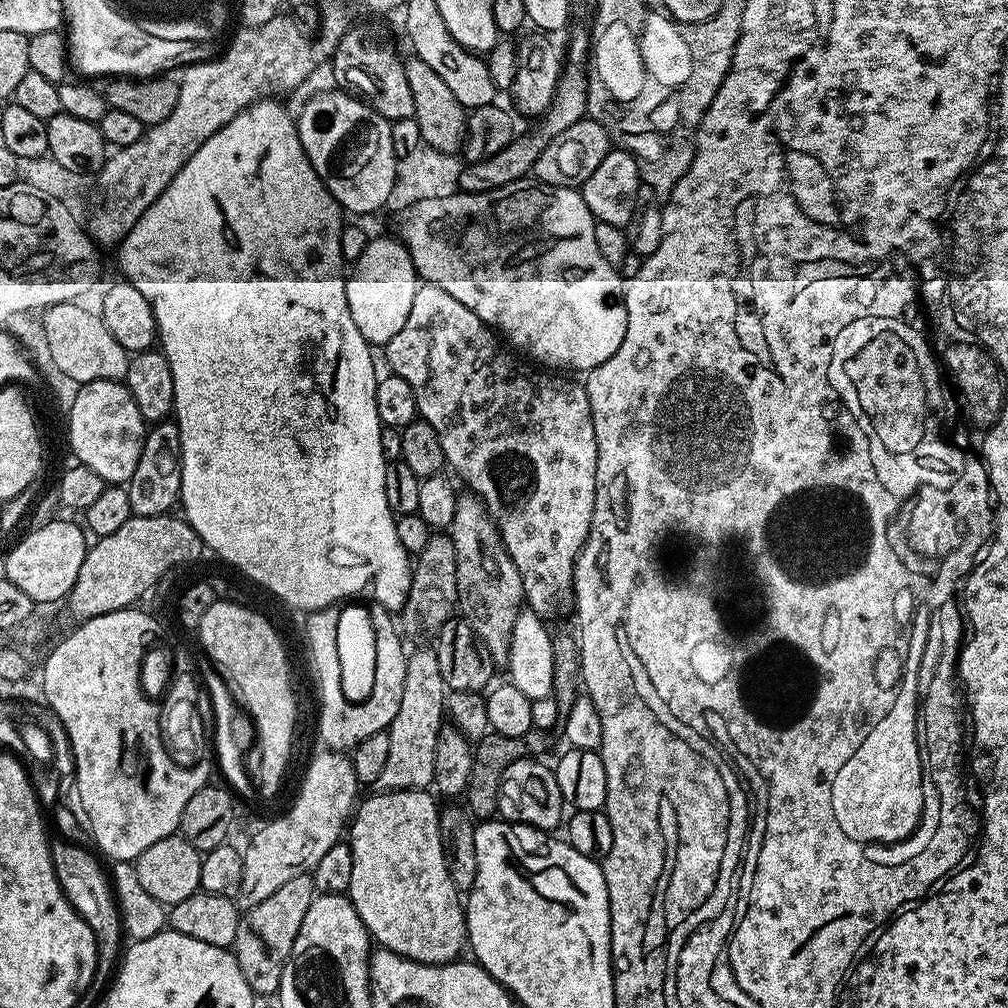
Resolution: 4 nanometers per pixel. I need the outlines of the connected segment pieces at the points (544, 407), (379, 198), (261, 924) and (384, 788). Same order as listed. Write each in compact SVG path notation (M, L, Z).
M431 282L421 283L417 287L414 302L410 306L410 318L406 318L406 326L402 326L402 330L398 330L398 334L394 334L394 338L390 338L390 342L383 345L382 352L388 359L389 366L392 367L389 368L391 375L406 378L406 382L410 382L410 390L414 390L419 419L424 420L430 426L434 426L434 434L438 434L438 442L442 442L442 454L447 467L453 468L469 484L465 485L475 495L479 496L486 506L490 518L500 531L500 537L514 562L514 566L518 566L518 574L522 578L527 607L542 618L560 616L567 608L569 611L574 604L572 579L576 569L576 559L590 534L590 522L594 514L596 463L598 462L598 442L594 438L594 418L590 414L590 398L586 394L583 383L577 382L575 384L574 381L567 380L567 378L572 378L564 374L537 370L531 363L525 362L519 355L509 351L502 343L501 337L487 324L484 324L482 318L478 318L478 314L474 314L474 310L462 306L462 302L458 302L458 298L454 298L451 290Z
M336 90L340 92L320 92L313 100L308 100L301 110L300 116L295 117L296 129L298 130L298 138L302 142L302 150L306 150L306 154L310 158L310 162L314 166L314 170L318 174L318 178L322 178L322 182L330 190L330 194L340 203L341 209L345 213L348 212L376 212L381 211L385 207L387 198L390 195L391 187L394 186L397 157L394 154L394 142L390 142L390 130L392 125L382 114L378 114L373 110L371 104L365 102L359 95L353 94L348 90Z
M303 872L290 878L290 882L286 882L279 890L274 890L270 898L258 902L257 906L247 909L241 915L234 951L238 966L242 970L242 978L246 978L250 990L257 997L273 997L279 991L282 971L285 970L286 962L292 953L302 919L307 910L310 910L310 902L316 899L317 895L311 875Z
M435 647L409 651L406 662L406 682L402 682L402 702L398 714L388 723L389 750L382 774L374 785L376 792L401 792L402 790L428 790L433 787L434 754L438 750L438 734L446 720L446 697L449 689L438 666Z

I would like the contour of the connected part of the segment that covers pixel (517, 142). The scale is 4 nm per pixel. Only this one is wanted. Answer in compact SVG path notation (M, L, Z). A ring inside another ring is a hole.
M576 32L570 40L569 48L566 48L566 63L561 69L559 83L556 86L555 96L551 106L546 111L542 119L537 123L538 128L522 136L517 135L498 154L494 154L488 159L475 160L463 165L459 172L458 190L468 193L484 193L492 189L501 188L511 181L521 180L527 177L535 167L538 155L549 145L554 138L567 127L582 120L587 115L588 94L590 83L586 78L584 64L586 54L590 52L590 36L584 32Z

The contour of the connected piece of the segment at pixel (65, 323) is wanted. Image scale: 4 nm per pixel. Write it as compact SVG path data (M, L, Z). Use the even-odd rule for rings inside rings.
M80 302L52 304L43 309L42 319L46 326L47 345L59 370L70 374L81 384L95 380L123 381L128 374L130 353L106 330L99 311L83 308Z

